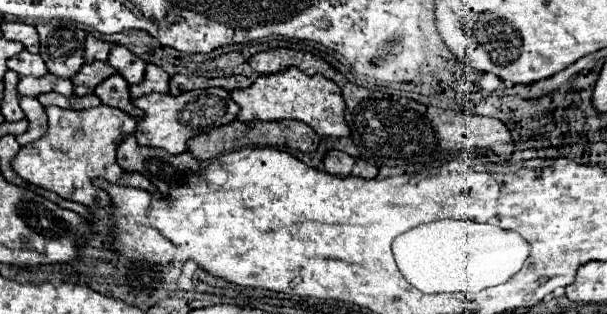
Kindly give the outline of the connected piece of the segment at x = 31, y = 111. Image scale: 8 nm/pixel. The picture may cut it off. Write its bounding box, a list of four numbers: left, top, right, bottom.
[16,98,48,146]

